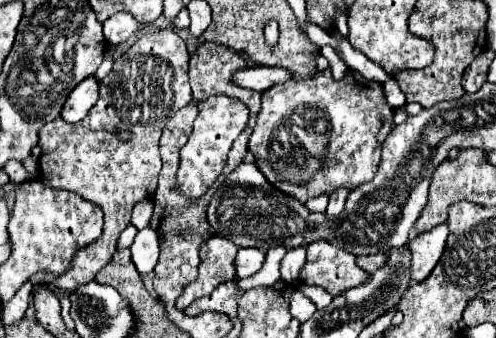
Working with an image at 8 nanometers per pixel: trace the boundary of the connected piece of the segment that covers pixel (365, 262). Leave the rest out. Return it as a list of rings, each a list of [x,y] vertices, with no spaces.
[[[374,254],[374,256],[358,256],[358,266],[364,268],[368,274],[376,272],[380,266],[384,266],[384,262],[388,262],[386,254]]]

